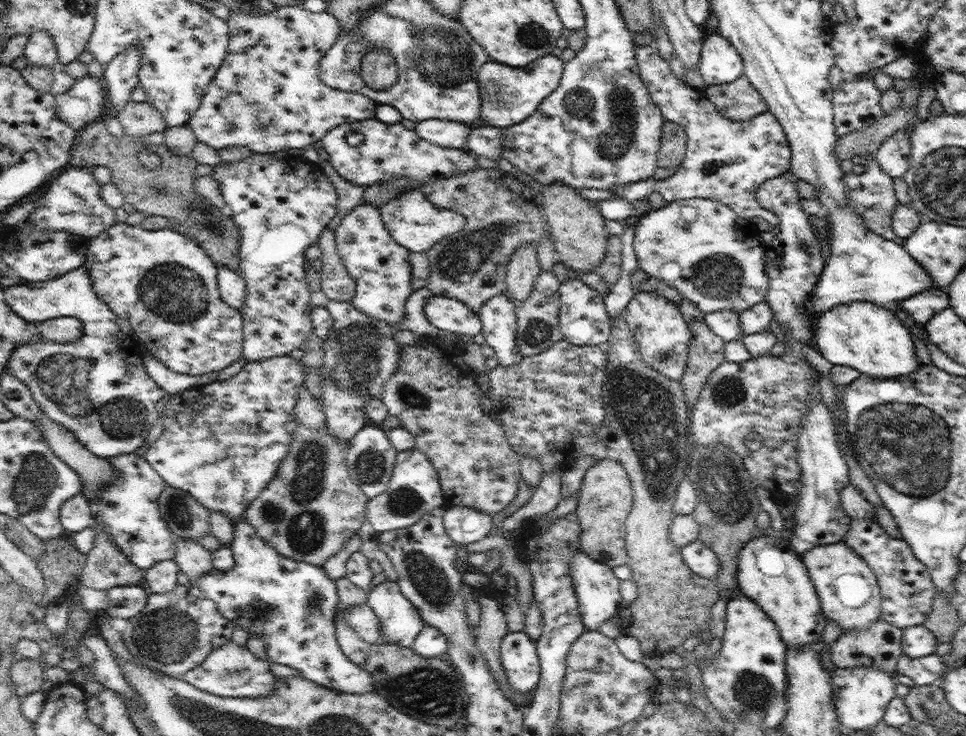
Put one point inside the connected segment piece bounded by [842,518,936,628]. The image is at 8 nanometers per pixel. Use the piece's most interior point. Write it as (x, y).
(907, 589)

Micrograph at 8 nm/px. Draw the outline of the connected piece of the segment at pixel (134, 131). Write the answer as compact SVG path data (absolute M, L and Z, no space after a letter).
M128 101L118 116L126 134L131 137L144 137L154 132L163 133L168 126L160 112L148 101Z

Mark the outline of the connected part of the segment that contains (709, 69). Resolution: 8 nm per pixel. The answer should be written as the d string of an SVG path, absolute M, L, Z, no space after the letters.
M708 34L702 41L699 71L706 85L731 83L744 74L743 60L724 36Z

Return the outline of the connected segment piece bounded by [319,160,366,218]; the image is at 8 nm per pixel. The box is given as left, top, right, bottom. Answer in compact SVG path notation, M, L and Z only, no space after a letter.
M321 160L319 164L326 177L328 177L336 189L336 194L338 194L338 202L336 202L337 216L343 218L355 206L363 204L362 197L366 186L354 185L342 178L342 176L339 176L329 160Z

